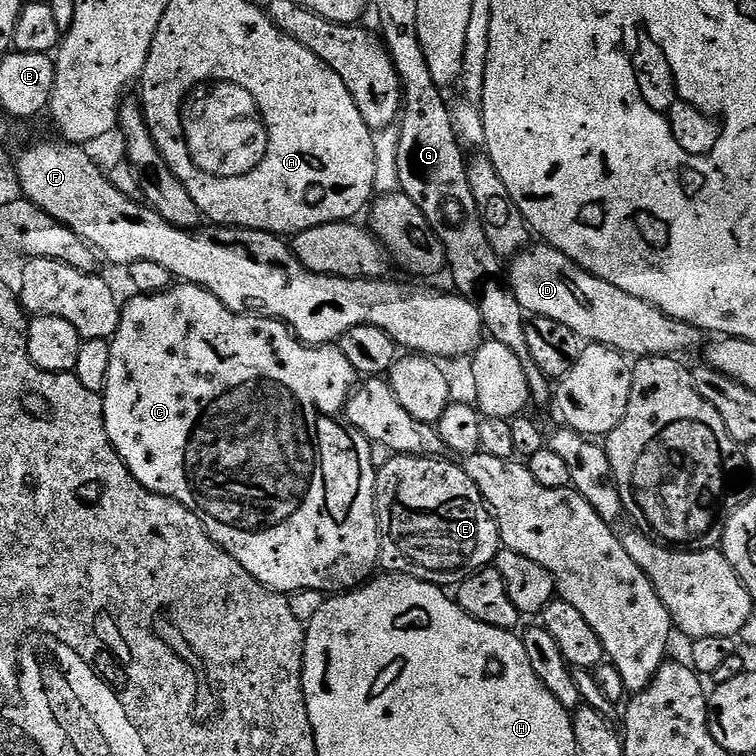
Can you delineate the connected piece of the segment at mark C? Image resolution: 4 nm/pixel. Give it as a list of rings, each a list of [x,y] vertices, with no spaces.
[[[176,282],[165,292],[156,292],[153,296],[136,294],[133,297],[129,304],[125,303],[121,307],[118,330],[113,334],[110,341],[110,370],[106,370],[106,386],[102,393],[102,399],[104,401],[104,425],[106,426],[108,441],[114,446],[114,450],[120,455],[122,462],[130,470],[134,479],[146,490],[156,492],[159,496],[168,496],[170,499],[178,501],[182,506],[186,506],[186,510],[190,510],[202,522],[202,526],[208,531],[208,537],[222,550],[226,550],[226,554],[230,554],[230,558],[234,558],[234,562],[238,562],[238,566],[242,566],[242,570],[246,570],[246,574],[253,576],[262,587],[269,588],[272,592],[291,594],[302,590],[318,590],[325,594],[343,594],[367,584],[369,580],[373,579],[380,563],[380,527],[376,517],[376,474],[378,469],[370,462],[370,441],[362,435],[353,434],[339,419],[336,421],[332,417],[339,417],[343,413],[349,396],[352,395],[358,384],[358,374],[354,370],[354,366],[350,366],[346,354],[342,354],[342,350],[338,346],[304,344],[292,335],[288,325],[283,320],[270,320],[266,316],[232,312],[222,302],[218,302],[218,298],[214,298],[214,294],[210,294],[205,288],[200,288],[197,284]]]

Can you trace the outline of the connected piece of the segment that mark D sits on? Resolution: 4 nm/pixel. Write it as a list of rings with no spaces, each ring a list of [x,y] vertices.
[[[543,242],[537,244],[537,248],[529,246],[511,257],[506,268],[506,283],[529,317],[554,318],[554,322],[574,330],[581,341],[605,344],[629,358],[676,356],[691,348],[705,347],[706,333],[702,329],[678,322],[642,302],[642,298],[634,298],[634,294],[626,294],[626,290],[591,276],[557,248]]]

